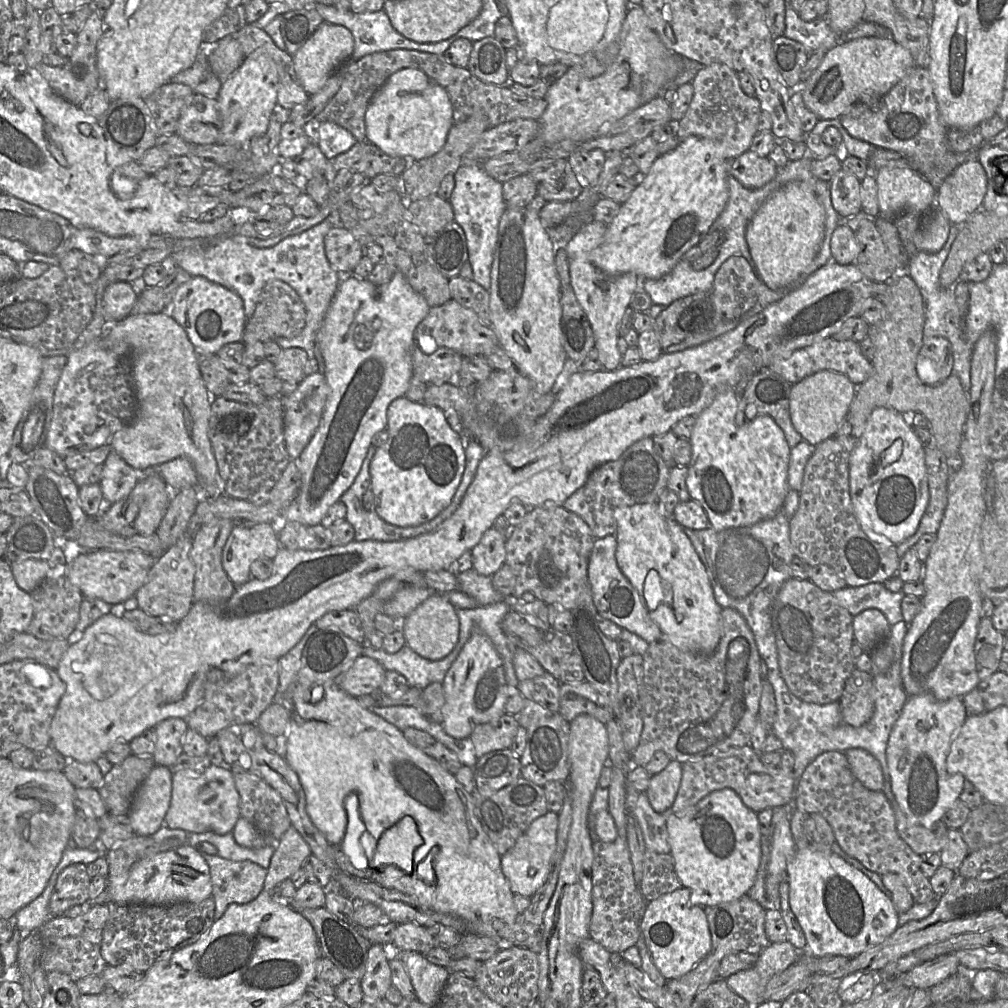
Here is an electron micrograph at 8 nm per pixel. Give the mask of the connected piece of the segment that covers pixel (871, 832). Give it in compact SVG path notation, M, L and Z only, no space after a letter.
M828 751L817 756L804 770L796 783L794 808L804 814L818 813L829 823L835 842L848 856L858 860L868 870L879 874L898 874L904 881L914 903L925 904L932 901L936 895L930 881L924 876L921 866L921 856L916 854L899 836L894 812L882 791L872 791L862 785L854 776L843 752Z

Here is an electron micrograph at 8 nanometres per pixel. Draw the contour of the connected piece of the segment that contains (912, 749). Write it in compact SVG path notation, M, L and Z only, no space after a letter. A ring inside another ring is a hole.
M931 694L909 696L896 721L886 748L886 760L892 781L892 793L905 815L923 827L930 827L940 820L963 792L965 777L962 774L949 774L946 759L950 752L955 732L967 719L962 697L939 701Z

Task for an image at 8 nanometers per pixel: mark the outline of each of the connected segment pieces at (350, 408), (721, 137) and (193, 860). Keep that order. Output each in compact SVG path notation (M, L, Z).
M395 272L390 281L382 285L375 285L355 275L343 276L316 335L316 346L325 362L324 375L329 395L318 428L301 455L295 459L301 473L301 486L297 498L287 508L287 515L281 522L297 519L305 525L321 524L327 519L329 508L340 501L341 496L353 484L372 438L387 429L388 406L396 398L405 397L413 377L414 331L431 308L401 272Z
M712 63L703 66L691 84L693 97L687 111L681 119L670 121L673 135L678 140L688 136L710 139L721 147L726 159L732 159L749 150L757 133L757 121L762 110L756 96L748 96L743 92L736 72L725 64Z
M181 845L136 862L126 883L114 894L112 905L199 903L211 896L212 882L207 862L196 848Z

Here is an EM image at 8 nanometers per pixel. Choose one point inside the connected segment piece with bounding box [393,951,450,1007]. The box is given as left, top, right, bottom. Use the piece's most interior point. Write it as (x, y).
(428, 980)

